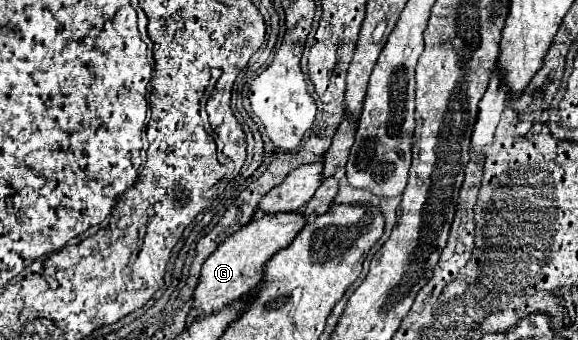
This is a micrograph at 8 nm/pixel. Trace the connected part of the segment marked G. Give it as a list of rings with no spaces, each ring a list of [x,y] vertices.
[[[295,212],[267,214],[259,220],[251,220],[249,224],[245,224],[245,228],[237,230],[223,244],[219,244],[217,250],[203,262],[199,282],[193,290],[191,310],[195,312],[195,318],[210,315],[216,312],[217,308],[223,308],[225,304],[233,304],[233,300],[239,300],[251,288],[255,288],[261,282],[265,262],[275,252],[289,246],[297,232],[303,228],[303,224],[305,218]]]

